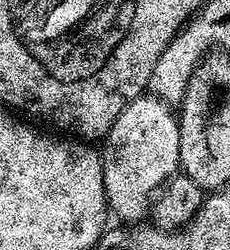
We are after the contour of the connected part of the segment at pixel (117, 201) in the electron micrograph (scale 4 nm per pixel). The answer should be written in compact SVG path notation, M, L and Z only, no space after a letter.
M144 93L129 105L125 105L125 109L121 109L117 121L113 121L106 139L101 143L105 193L110 214L114 218L116 215L117 218L124 219L127 225L135 225L146 220L155 192L180 170L180 153L179 120L176 112L168 104L162 103L160 99L156 99L150 93Z

